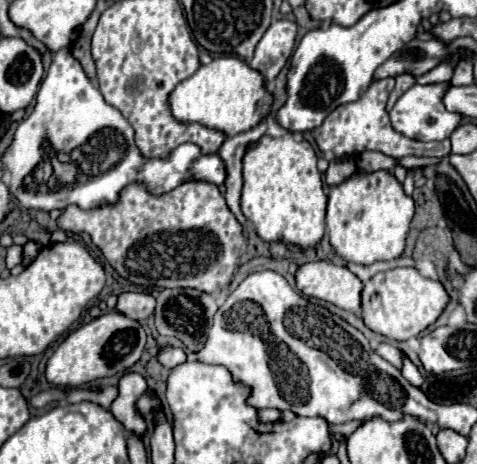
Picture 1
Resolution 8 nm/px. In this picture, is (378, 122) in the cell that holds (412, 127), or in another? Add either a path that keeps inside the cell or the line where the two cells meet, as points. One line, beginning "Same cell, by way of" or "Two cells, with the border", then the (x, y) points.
Two cells, with the border (389, 113), (392, 128), (408, 138), (423, 141), (440, 141), (449, 138)

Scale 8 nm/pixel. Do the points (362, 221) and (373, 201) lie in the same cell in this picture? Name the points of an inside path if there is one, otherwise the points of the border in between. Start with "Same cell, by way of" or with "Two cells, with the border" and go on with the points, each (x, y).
Same cell, by way of (372, 212)

